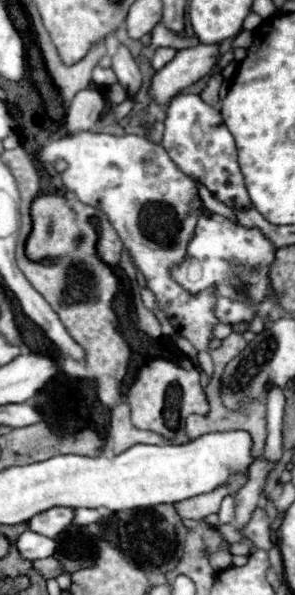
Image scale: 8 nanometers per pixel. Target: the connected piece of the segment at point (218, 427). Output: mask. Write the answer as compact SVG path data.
M211 399L211 413L207 417L191 415L185 427L185 435L193 441L205 433L221 431L247 431L253 439L253 457L263 455L263 445L267 441L267 413L263 401L251 401L243 411L227 411L221 401Z

